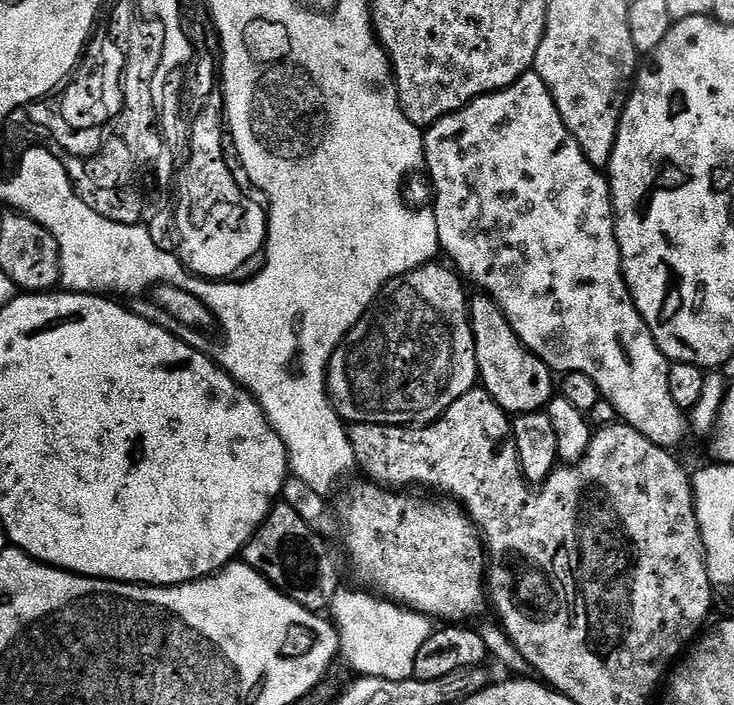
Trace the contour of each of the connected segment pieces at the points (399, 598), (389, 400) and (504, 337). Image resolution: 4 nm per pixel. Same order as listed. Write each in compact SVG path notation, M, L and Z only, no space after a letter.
M375 482L363 483L349 490L348 509L344 512L344 548L352 559L355 583L394 604L403 604L411 612L431 616L436 622L472 622L484 608L486 612L486 548L480 529L463 507L456 502L431 504Z
M433 262L391 280L376 297L367 314L346 333L342 343L336 347L332 361L328 364L328 398L341 420L349 425L404 426L411 421L408 420L411 416L430 407L439 392L447 390L448 379L452 376L452 332L436 308L451 302L448 288L462 284L461 277L451 267L448 268L443 268L440 262Z
M476 294L471 297L466 309L466 315L472 319L472 348L476 351L476 368L480 371L479 383L484 391L494 398L494 402L502 411L511 414L513 417L521 416L527 412L539 412L547 409L554 399L554 373L547 368L539 358L533 354L528 347L514 334L506 314L494 303L489 296Z

